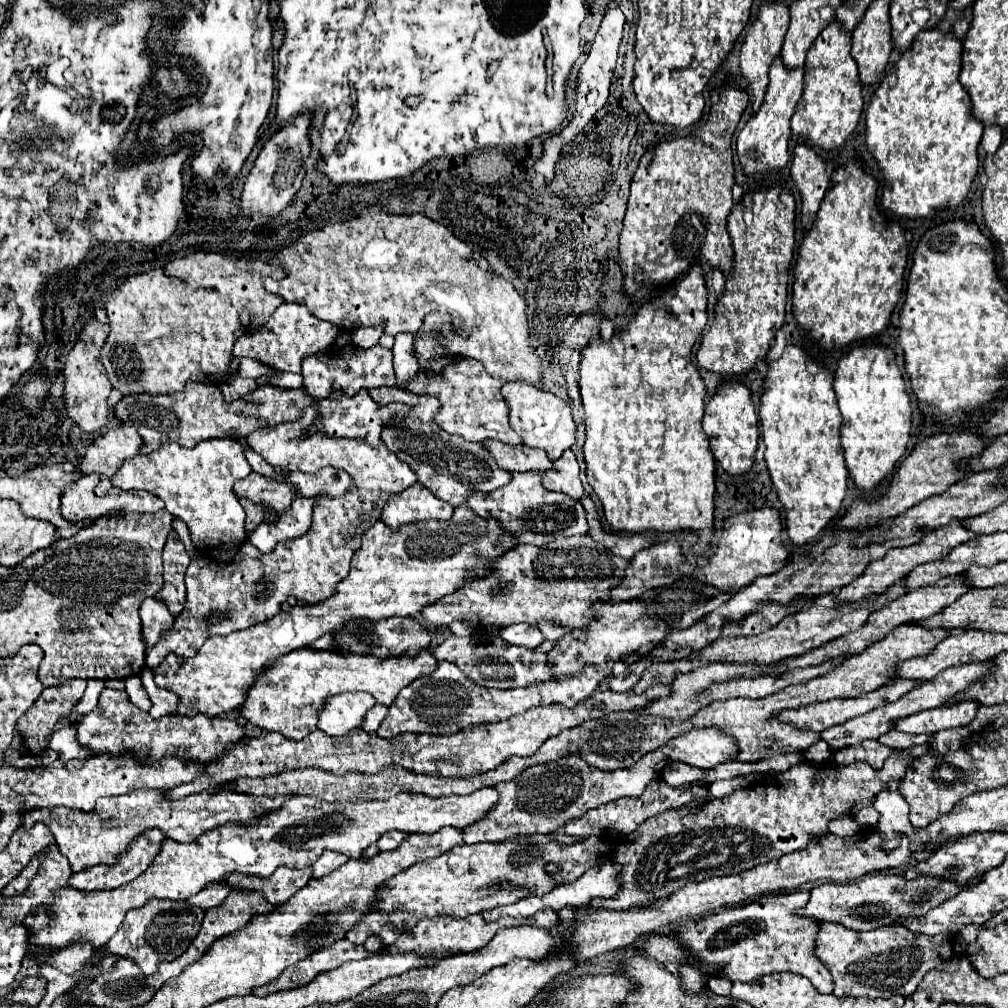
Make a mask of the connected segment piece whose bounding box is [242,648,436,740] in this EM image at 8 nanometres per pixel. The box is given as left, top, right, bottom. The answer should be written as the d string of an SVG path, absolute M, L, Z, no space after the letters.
M300 648L272 662L270 668L258 682L250 688L246 702L242 704L242 716L248 718L254 726L260 726L270 732L280 732L286 738L302 740L308 732L316 730L316 720L320 708L324 708L324 700L328 696L336 696L342 692L364 690L372 694L380 704L390 706L396 694L408 686L412 680L432 674L436 668L436 658L422 650L416 656L388 656L384 660L364 654L352 652L336 652L336 650L312 650Z

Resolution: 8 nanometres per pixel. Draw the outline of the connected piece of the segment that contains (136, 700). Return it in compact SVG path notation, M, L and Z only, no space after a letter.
M130 676L126 680L126 692L128 692L128 698L130 698L132 704L136 704L140 708L150 708L152 706L152 702L150 702L148 694L144 692L144 686L142 686L138 676Z

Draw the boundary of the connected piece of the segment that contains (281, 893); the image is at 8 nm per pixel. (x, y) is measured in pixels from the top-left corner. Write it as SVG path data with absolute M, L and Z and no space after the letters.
M276 868L276 872L268 878L258 878L258 876L228 876L224 884L234 886L234 888L246 888L246 890L262 890L266 894L266 900L274 906L284 904L288 896L292 896L296 890L300 890L308 880L312 872L310 868Z

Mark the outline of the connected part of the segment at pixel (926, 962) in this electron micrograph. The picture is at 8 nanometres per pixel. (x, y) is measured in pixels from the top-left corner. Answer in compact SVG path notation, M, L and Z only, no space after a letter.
M820 922L816 938L816 954L828 966L834 978L836 996L864 996L864 998L892 998L896 994L910 996L922 982L924 974L938 968L944 960L954 956L952 940L948 936L916 936L898 924L876 928L868 932L852 932L842 924Z

